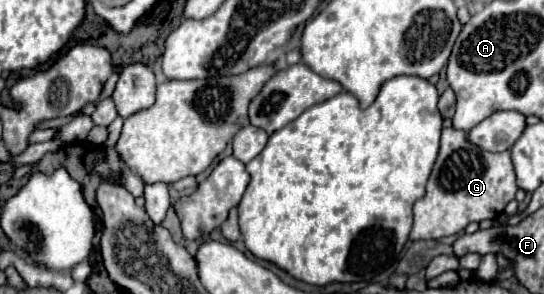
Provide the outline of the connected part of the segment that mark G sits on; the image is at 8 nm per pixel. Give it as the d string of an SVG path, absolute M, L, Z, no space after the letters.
M442 129L440 153L426 185L426 195L414 203L414 227L410 239L442 239L466 229L468 223L496 219L518 191L510 151L490 153L472 147L466 131Z

